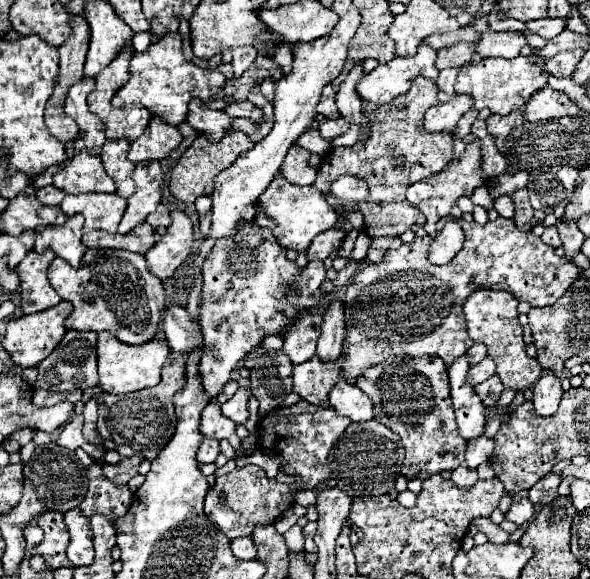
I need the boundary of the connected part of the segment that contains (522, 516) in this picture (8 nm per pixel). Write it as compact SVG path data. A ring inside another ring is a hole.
M528 490L516 494L516 498L512 500L512 506L510 506L510 512L506 514L506 520L512 520L516 524L524 524L532 518L534 514L534 506L532 502L528 500Z

